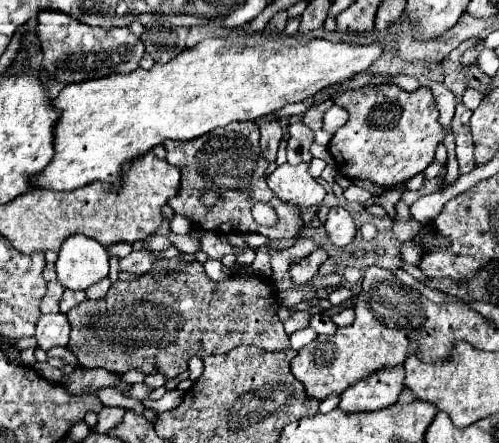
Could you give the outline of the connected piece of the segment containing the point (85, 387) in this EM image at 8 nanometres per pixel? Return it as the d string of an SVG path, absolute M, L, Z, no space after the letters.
M75 368L73 374L65 378L65 388L69 394L95 394L99 388L113 388L119 384L117 374L111 374L107 370L85 370Z

